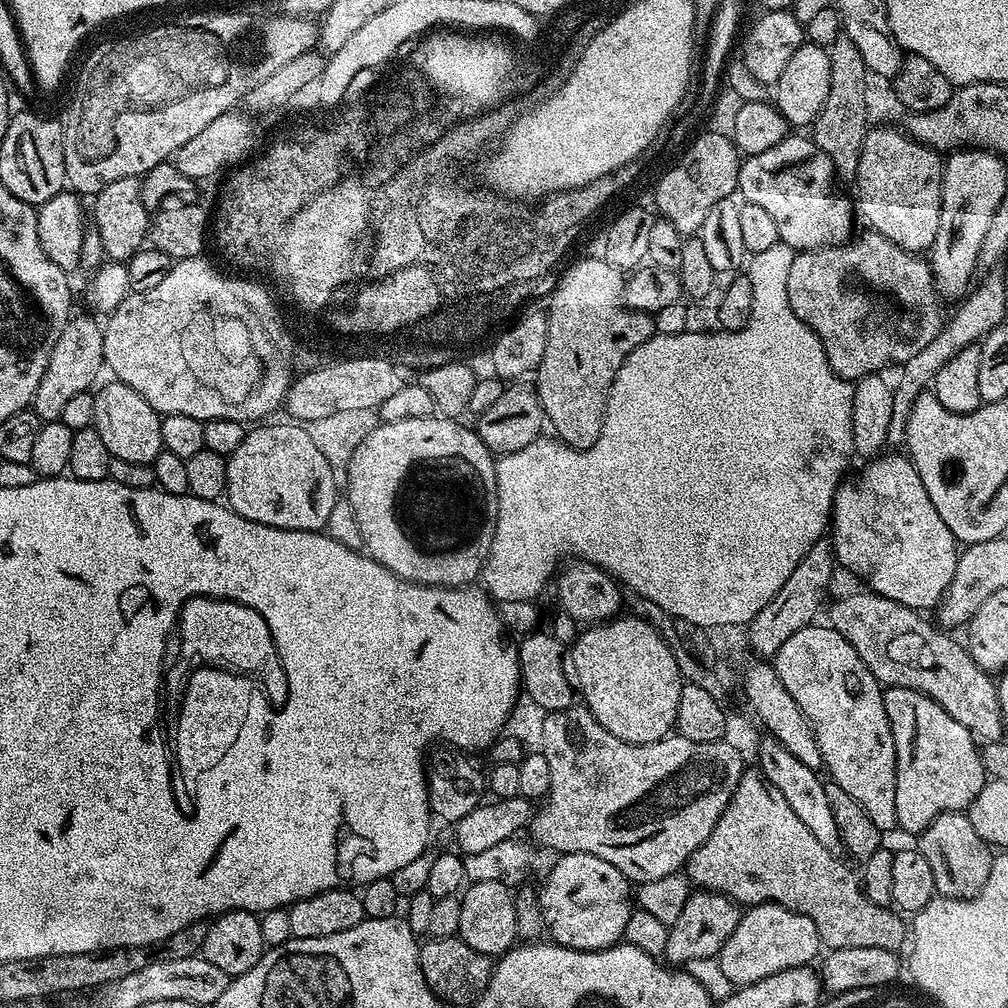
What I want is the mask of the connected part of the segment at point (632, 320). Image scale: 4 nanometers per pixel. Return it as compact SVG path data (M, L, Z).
M602 258L580 260L561 274L552 297L546 301L550 334L546 334L546 354L542 354L542 362L534 373L534 387L542 402L547 423L570 448L583 450L598 442L610 386L622 362L626 362L635 348L654 335L653 317L647 312L628 307L624 298L625 279L621 269L610 266Z

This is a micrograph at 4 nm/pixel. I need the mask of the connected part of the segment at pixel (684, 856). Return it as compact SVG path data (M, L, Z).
M584 706L547 713L538 748L550 765L550 790L532 817L531 839L544 848L553 848L556 854L594 854L594 858L610 862L636 886L675 876L687 865L694 850L710 838L746 771L745 757L724 739L694 742L669 734L658 742L627 744L622 738L614 738Z

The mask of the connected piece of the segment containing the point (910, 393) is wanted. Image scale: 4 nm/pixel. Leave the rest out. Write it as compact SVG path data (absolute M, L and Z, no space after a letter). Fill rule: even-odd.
M992 272L985 275L982 284L977 283L973 290L963 299L956 316L949 317L945 329L939 331L934 336L933 341L920 350L918 354L901 365L900 378L895 381L893 417L890 418L889 433L887 435L888 444L901 447L904 444L906 422L909 421L910 410L913 408L914 402L917 400L918 394L925 391L934 381L938 370L942 368L952 357L956 357L962 349L966 349L975 345L979 339L986 336L990 329L994 329L1000 323L1005 321L1006 314L1006 284L999 272Z

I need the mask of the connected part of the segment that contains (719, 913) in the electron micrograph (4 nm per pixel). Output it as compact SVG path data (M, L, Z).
M693 891L679 918L671 924L663 959L672 966L687 966L719 957L724 943L734 934L742 915L741 905L720 892Z

